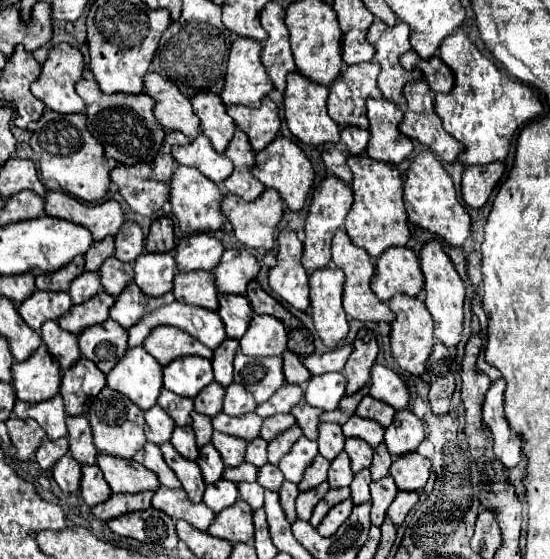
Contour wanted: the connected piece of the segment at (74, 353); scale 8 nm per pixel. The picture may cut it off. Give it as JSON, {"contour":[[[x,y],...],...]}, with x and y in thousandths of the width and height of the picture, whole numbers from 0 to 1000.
{"contour":[[[84,574],[76,581],[76,610],[84,614],[87,628],[102,639],[109,657],[120,664],[145,642],[145,624],[142,624],[142,603],[127,592],[109,589],[102,574]]]}

